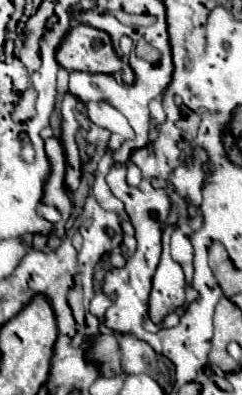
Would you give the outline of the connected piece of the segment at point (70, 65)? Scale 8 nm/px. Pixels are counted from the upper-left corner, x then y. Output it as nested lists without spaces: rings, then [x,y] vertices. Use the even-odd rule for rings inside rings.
[[[89,25],[71,27],[55,53],[55,59],[67,71],[113,73],[113,75],[117,75],[117,71],[123,71],[125,83],[135,81],[131,67],[115,55],[109,35]]]

